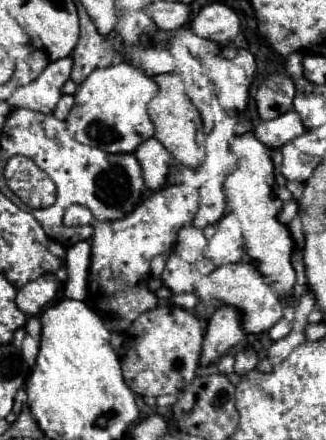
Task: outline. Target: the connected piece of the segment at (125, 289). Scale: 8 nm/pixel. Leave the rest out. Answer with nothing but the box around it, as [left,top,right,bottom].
[86,185,198,327]

